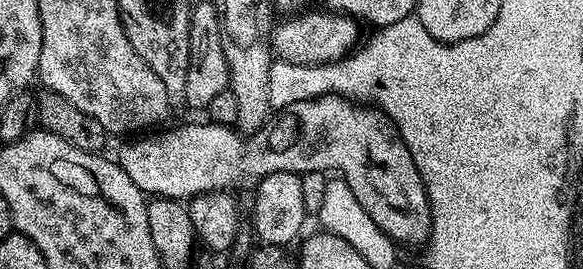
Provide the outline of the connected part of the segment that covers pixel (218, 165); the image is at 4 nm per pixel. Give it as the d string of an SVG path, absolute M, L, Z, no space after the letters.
M326 94L280 109L268 124L257 132L248 133L244 138L242 133L228 124L204 123L185 124L162 136L145 134L130 139L133 140L130 144L125 144L118 150L115 163L125 171L127 178L131 178L131 182L135 182L135 186L139 186L141 192L153 198L182 202L202 196L205 192L224 192L234 190L233 188L245 188L248 184L250 187L267 174L276 172L339 174L383 234L401 246L421 246L428 241L431 210L425 183L415 166L415 158L411 158L411 150L407 150L407 142L403 142L392 118L380 108L365 102L347 100L344 96Z

